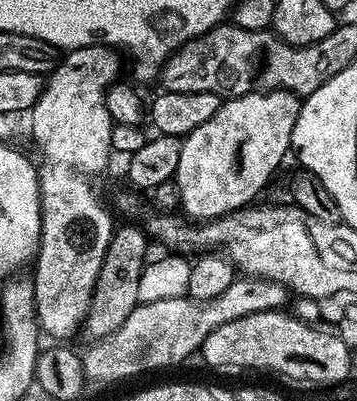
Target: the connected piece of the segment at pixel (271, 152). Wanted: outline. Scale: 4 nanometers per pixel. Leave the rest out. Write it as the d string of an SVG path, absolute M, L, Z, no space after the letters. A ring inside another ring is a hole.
M254 91L236 99L222 100L217 113L213 113L205 125L182 136L181 161L177 161L174 178L182 214L191 221L206 221L219 219L254 204L263 186L270 181L271 174L282 165L287 151L289 155L292 150L293 125L297 125L300 106L300 96L294 95L292 91Z

